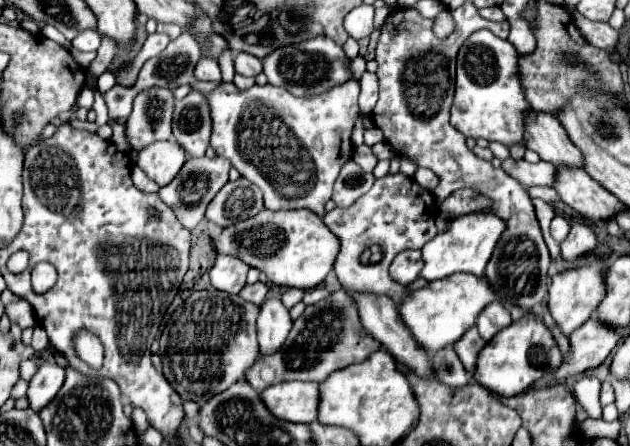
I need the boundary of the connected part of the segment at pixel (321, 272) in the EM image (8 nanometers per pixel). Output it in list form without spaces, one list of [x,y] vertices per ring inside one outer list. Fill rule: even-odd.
[[[262,209],[252,219],[224,227],[222,233],[212,239],[214,251],[242,259],[246,265],[266,273],[266,277],[280,287],[312,289],[324,281],[332,271],[334,259],[340,249],[340,241],[324,225],[322,217],[308,209],[296,211],[268,211]]]

